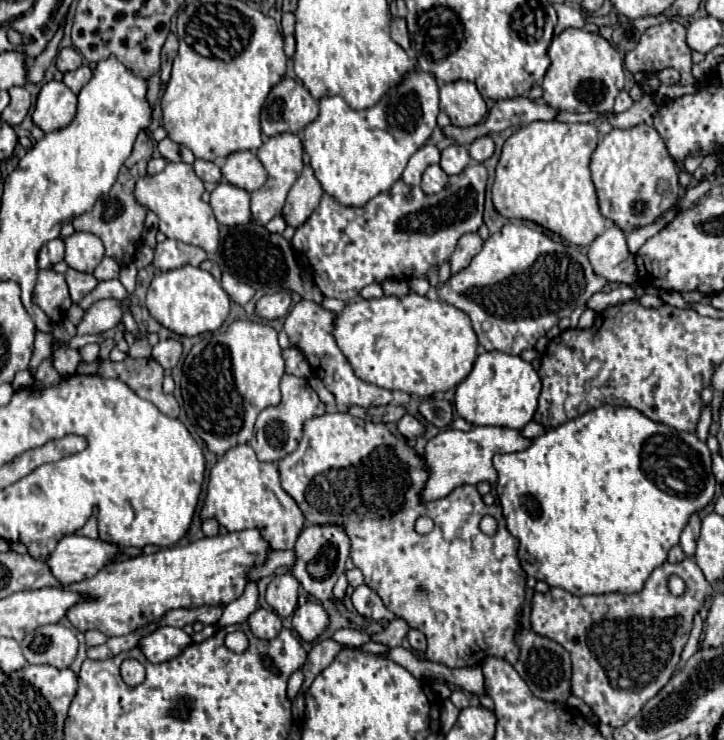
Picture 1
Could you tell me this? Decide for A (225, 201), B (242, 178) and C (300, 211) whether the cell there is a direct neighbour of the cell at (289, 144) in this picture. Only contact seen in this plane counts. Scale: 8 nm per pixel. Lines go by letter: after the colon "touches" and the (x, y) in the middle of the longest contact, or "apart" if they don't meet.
A: touches (250, 206)
B: touches (265, 171)
C: touches (290, 189)

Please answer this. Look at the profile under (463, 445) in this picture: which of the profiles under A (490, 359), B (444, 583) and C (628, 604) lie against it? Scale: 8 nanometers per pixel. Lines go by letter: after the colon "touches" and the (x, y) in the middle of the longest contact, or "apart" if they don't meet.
A: touches (497, 426)
B: touches (425, 482)
C: apart

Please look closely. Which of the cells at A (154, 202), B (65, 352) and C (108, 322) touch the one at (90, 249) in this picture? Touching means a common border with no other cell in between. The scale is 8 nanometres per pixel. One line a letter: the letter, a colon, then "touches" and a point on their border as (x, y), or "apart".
A: apart
B: apart
C: apart

